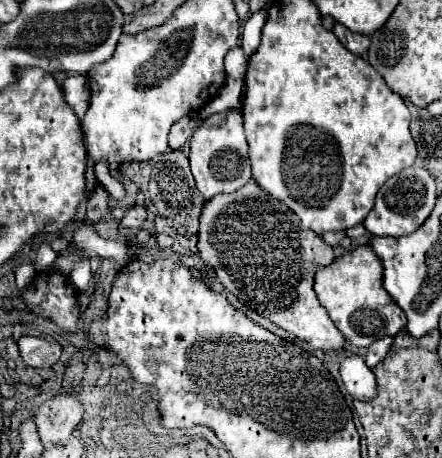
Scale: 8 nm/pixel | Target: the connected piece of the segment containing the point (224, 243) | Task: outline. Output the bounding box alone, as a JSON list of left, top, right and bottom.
[197,180,345,348]

